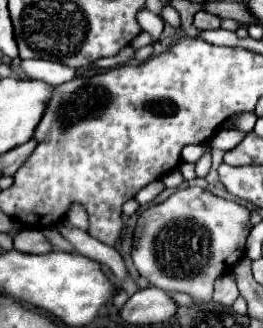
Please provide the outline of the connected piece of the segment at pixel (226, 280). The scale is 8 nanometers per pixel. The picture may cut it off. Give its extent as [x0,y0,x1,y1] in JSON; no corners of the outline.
[212,274,238,306]

